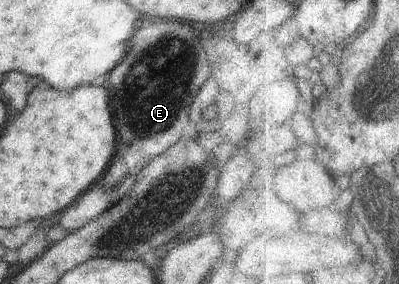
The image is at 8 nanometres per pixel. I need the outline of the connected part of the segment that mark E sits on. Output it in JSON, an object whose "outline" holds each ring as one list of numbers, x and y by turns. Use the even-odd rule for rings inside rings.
{"outline":[[154,22,154,24,138,28,131,36,126,56,107,74,109,104,117,140,111,163,95,182,105,187,118,186,128,174,138,175,155,156,166,152,185,136,186,132,192,128,189,122,189,110,193,98,211,76,208,55,200,44,200,34,198,30,190,26,190,23]]}

